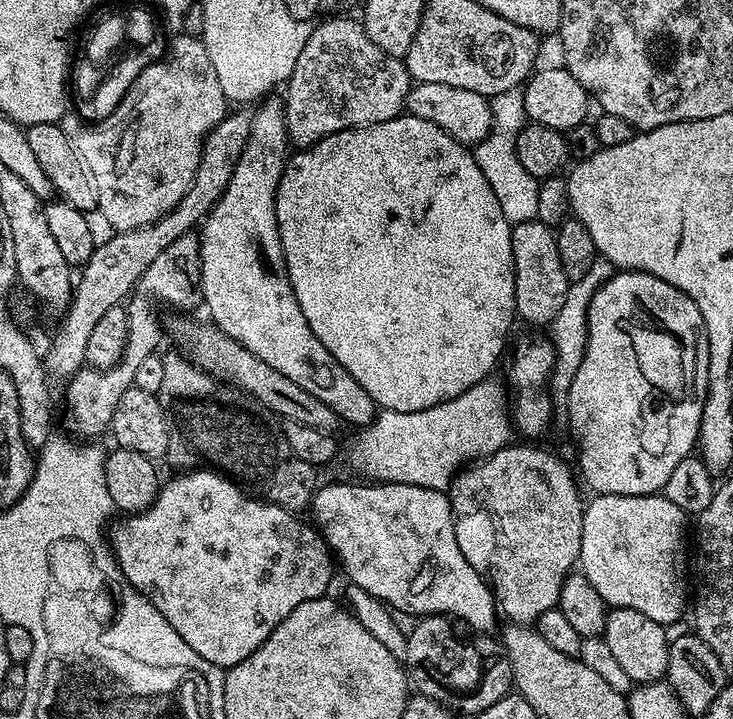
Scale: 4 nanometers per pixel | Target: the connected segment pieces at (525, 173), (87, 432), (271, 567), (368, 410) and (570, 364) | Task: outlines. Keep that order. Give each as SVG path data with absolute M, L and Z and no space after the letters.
M523 91L503 92L491 97L490 103L492 133L474 148L478 170L482 170L486 182L490 182L490 190L494 190L494 198L498 198L498 206L502 206L502 214L506 214L508 223L515 226L522 222L530 222L536 219L538 214L540 181L533 178L526 166L522 166L516 153L516 135L522 131L526 123Z
M136 298L129 299L126 304L128 314L128 337L122 358L112 368L80 369L75 376L67 381L68 384L68 417L64 424L69 433L76 438L100 438L109 431L114 418L114 410L118 410L118 402L122 402L122 394L136 383L138 366L145 358L150 358L152 352L161 346L160 332L156 328L144 328L144 316L140 313L140 304Z
M207 471L184 472L173 480L165 479L156 500L148 509L144 512L125 515L120 518L124 520L117 519L111 525L110 551L116 557L120 575L127 578L154 605L162 614L162 618L166 618L166 622L170 622L170 626L178 630L178 634L182 634L182 642L186 642L186 646L190 646L194 654L206 658L206 662L218 666L221 670L227 670L233 668L238 662L250 658L250 654L254 654L254 650L258 650L258 646L262 646L262 642L270 638L278 622L282 622L282 618L286 618L286 614L290 614L294 606L302 606L302 602L316 600L329 591L327 588L332 580L334 556L323 535L311 523L303 524L299 515L287 512L285 508L279 508L276 504L265 504L263 500L257 500L255 496L219 471Z
M269 95L259 105L260 116L258 112L252 121L252 133L248 135L242 158L238 158L238 166L234 166L234 174L226 186L224 196L199 225L202 304L205 309L208 307L208 312L212 315L209 316L211 323L230 338L242 342L242 346L246 346L250 354L262 358L262 362L267 362L269 366L274 366L278 374L286 374L290 382L298 382L302 390L326 402L326 406L330 406L330 410L334 410L334 414L345 425L367 426L376 416L378 406L372 401L370 394L366 394L366 390L362 390L362 386L354 382L352 375L338 363L334 354L330 354L330 350L326 350L326 346L318 342L314 330L310 330L306 322L306 314L302 314L302 306L298 306L298 298L286 270L276 221L276 191L290 155L290 141L283 99L274 95Z
M597 258L590 266L590 270L586 270L586 274L582 274L582 278L569 283L566 302L562 302L562 310L558 310L558 314L551 322L550 339L552 345L556 347L556 365L552 371L550 391L557 409L567 409L570 382L574 382L574 374L578 374L578 366L582 366L582 358L584 357L586 342L588 341L588 311L590 310L590 302L594 298L594 294L613 274L612 263L603 258Z

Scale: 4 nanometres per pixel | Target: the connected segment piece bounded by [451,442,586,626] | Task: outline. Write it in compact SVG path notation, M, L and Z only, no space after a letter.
M519 442L513 443L511 446L503 448L495 452L493 456L481 459L479 462L473 463L471 466L465 467L463 471L457 475L453 480L451 491L455 492L468 492L467 499L471 501L473 505L479 506L481 509L490 511L495 516L500 518L502 522L502 528L508 536L508 548L506 548L506 554L502 560L496 560L495 571L490 577L491 583L494 587L494 595L498 601L498 608L501 613L504 612L508 615L507 619L514 624L523 624L525 626L531 625L542 614L546 614L546 610L557 607L560 603L560 590L562 588L562 582L568 577L568 573L573 571L577 567L580 558L580 547L582 546L582 518L584 517L584 509L586 507L585 501L580 501L580 492L576 489L577 477L573 472L559 460L552 452L547 452L544 448L527 448L524 444Z

